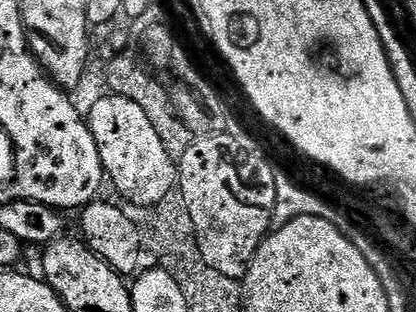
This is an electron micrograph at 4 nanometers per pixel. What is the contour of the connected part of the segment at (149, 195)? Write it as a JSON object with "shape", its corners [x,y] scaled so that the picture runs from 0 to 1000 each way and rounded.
{"shape":[[[252,304],[212,349],[212,397],[240,484],[252,564],[293,615],[296,647],[368,663],[423,606],[428,535],[394,442],[380,429],[361,362],[339,333],[298,308]]]}

